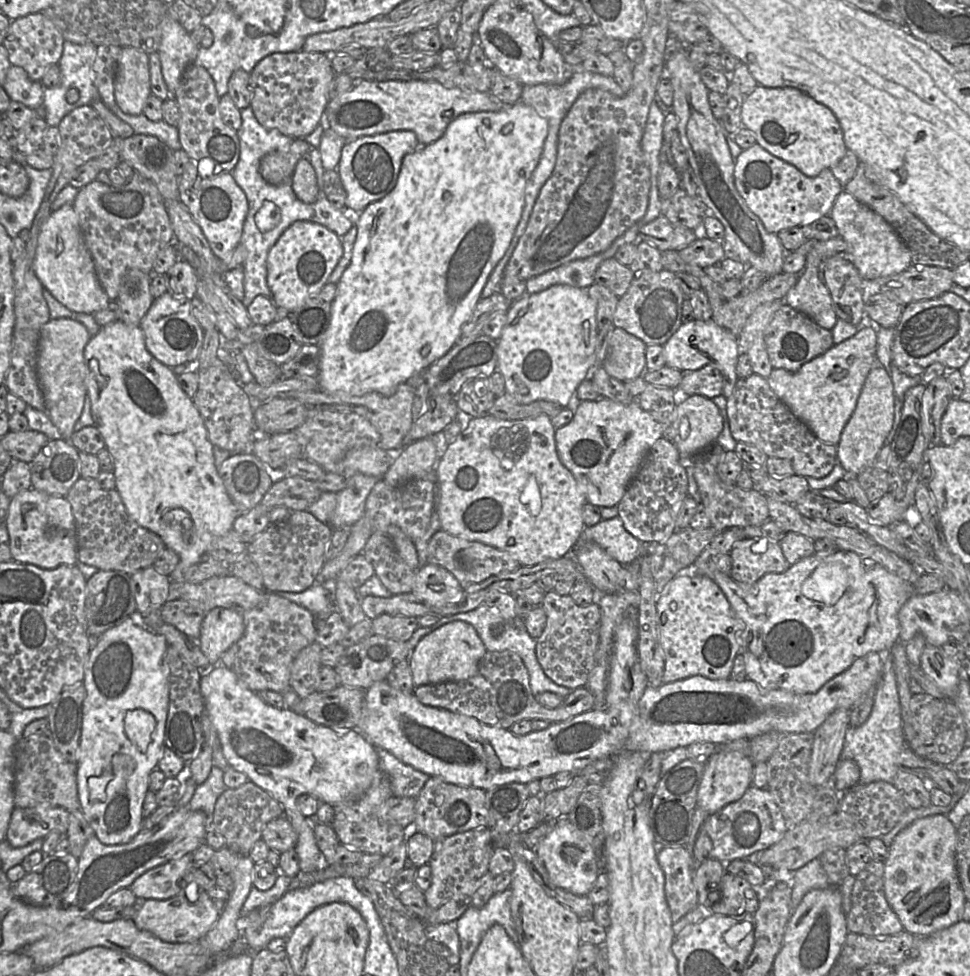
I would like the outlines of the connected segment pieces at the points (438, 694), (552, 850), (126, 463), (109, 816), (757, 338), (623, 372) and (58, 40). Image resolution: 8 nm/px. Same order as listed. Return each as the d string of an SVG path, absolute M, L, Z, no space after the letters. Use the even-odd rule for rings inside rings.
M509 650L487 651L479 662L476 675L469 679L422 685L415 688L414 695L425 706L473 717L489 726L504 729L509 729L512 724L523 719L562 722L594 707L594 696L586 686L572 690L555 708L541 705L531 691L529 674L522 659Z
M567 816L558 818L554 829L536 846L550 882L565 891L586 896L598 877L597 851L587 842Z
M119 319L101 327L99 332L90 338L84 349L84 362L86 366L86 394L91 401L91 414L94 420L93 425L101 433L105 442L105 448L107 448L113 459L115 489L118 491L127 513L138 525L160 536L166 548L173 550L179 556L182 563L185 565L197 563L201 557L207 555L214 541L233 529L233 523L240 513L229 497L224 483L218 474L214 464L213 445L208 439L208 433L203 419L195 407L192 398L189 398L183 391L172 369L159 362L147 350L144 333L140 327L136 325L127 325ZM174 509L181 509L189 515L192 525L190 535L184 535L183 532L185 530L181 529L177 522L172 521L168 523L168 521L164 520L164 515Z
M130 617L95 639L84 666L82 683L86 696L82 704L81 736L76 751L77 788L83 816L99 841L105 845L126 844L141 831L142 807L149 790L149 776L157 768L165 748L164 732L169 706L169 684L165 664L167 647L163 635L135 624ZM134 709L146 710L156 720L155 730L145 752L138 750L124 731L124 718L128 711Z
M775 300L760 305L748 318L740 336L738 337L739 355L746 353L749 356L753 373L768 378L773 370L765 344L765 331L772 321L775 313L782 307L784 300Z
M614 327L604 362L606 372L621 382L643 377L647 345L622 328Z
M31 13L11 20L8 32L2 43L7 50L11 65L22 67L34 81L41 81L47 68L59 62L65 39L43 13Z

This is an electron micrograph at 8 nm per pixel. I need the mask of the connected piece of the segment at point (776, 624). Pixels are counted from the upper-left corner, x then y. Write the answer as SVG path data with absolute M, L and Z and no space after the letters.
M704 550L695 561L694 567L686 573L701 574L712 579L722 589L736 615L744 622L745 629L743 633L741 633L739 654L742 654L744 657L747 678L756 682L759 686L765 689L781 689L797 694L817 692L826 682L844 672L858 658L871 651L889 651L895 642L899 640L900 623L898 619L898 612L906 600L915 594L924 595L934 593L941 591L946 587L944 580L933 574L923 573L915 582L906 581L896 574L888 571L883 566L872 560L864 559L852 551L837 550L827 556L813 554L800 559L795 564L790 565L790 567L783 573L765 574L761 579L753 584L738 583L734 581L730 575L721 572L716 567L716 565L712 562L711 557L712 556Z

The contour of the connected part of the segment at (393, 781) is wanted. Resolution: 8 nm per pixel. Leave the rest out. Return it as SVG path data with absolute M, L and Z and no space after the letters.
M376 748L376 751L380 771L388 776L393 796L416 798L430 776L401 762L382 748Z

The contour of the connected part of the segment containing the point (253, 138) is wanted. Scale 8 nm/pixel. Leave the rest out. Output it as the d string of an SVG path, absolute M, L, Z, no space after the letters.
M251 105L241 109L241 119L242 125L237 131L240 142L239 160L232 171L225 172L232 172L235 181L243 189L248 200L249 211L240 240L240 244L247 250L247 258L243 266L225 271L223 276L232 294L245 307L248 307L257 295L263 295L273 302L273 294L267 284L267 257L270 249L290 225L296 221L314 222L328 228L341 238L351 229L353 222L342 210L333 207L323 192L325 169L321 161L319 146L324 129L320 124L312 133L303 138L311 146L307 157L303 158L308 158L313 166L319 188L317 200L307 204L296 197L291 182L271 185L263 179L259 172L260 160L266 154L274 151L288 152L293 141L298 138L284 135L277 129L262 126L256 119Z

